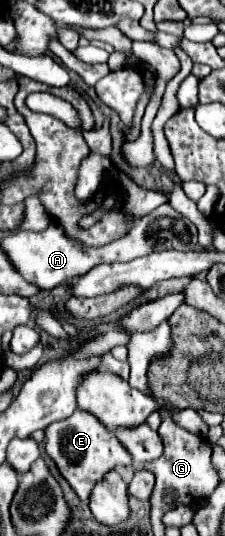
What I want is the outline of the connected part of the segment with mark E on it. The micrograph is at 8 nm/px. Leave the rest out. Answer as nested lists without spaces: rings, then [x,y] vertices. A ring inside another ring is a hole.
[[[78,408],[78,410],[74,410],[72,416],[60,420],[60,422],[52,422],[52,426],[48,426],[44,430],[44,434],[46,434],[46,438],[44,438],[46,454],[56,464],[60,474],[68,480],[68,484],[72,486],[72,490],[78,494],[78,498],[82,502],[88,502],[90,490],[108,470],[112,470],[118,464],[122,464],[122,466],[132,464],[130,454],[118,442],[114,432],[110,432],[104,424],[100,424],[96,420],[94,414],[88,414],[86,410]]]

